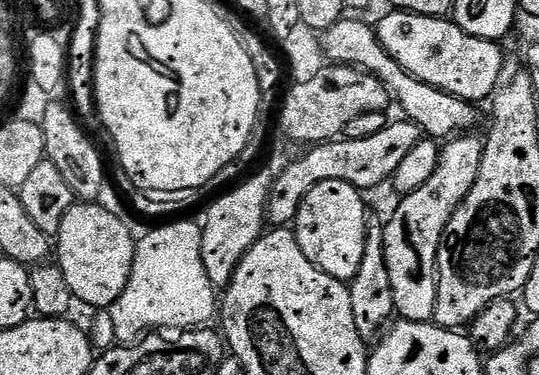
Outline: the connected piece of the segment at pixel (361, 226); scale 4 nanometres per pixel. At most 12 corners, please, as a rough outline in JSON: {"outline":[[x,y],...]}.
{"outline":[[318,182],[294,221],[335,280],[362,266],[370,217],[350,182]]}

